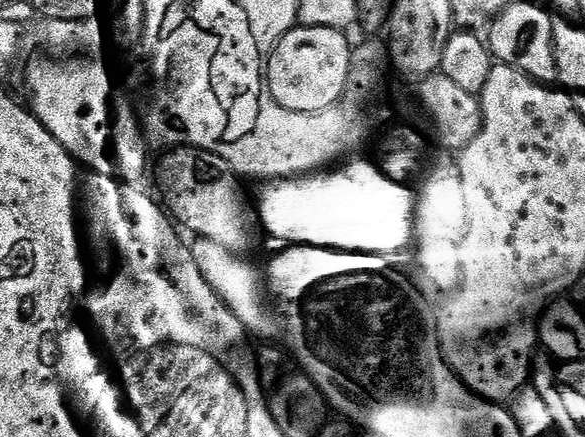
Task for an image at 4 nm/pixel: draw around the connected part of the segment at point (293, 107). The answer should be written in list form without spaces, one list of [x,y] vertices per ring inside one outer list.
[[[294,26],[265,59],[265,86],[271,97],[290,111],[318,115],[339,102],[351,68],[353,48],[348,36],[337,29]]]

